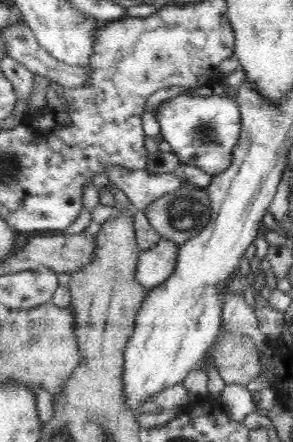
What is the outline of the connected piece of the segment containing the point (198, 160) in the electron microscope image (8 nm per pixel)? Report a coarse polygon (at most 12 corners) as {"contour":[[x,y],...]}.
{"contour":[[179,94],[155,111],[183,164],[211,176],[232,161],[237,101]]}

